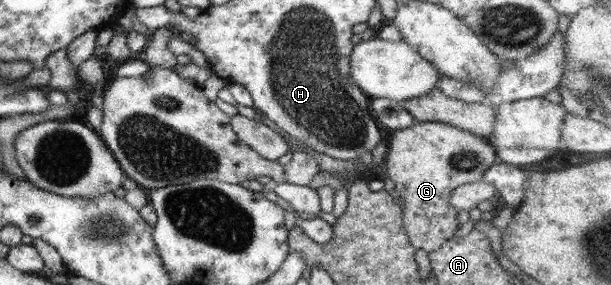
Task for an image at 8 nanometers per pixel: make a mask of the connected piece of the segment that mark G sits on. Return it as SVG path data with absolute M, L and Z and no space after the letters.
M415 120L411 127L395 130L389 139L389 148L384 156L384 167L389 177L395 183L395 188L405 202L403 210L403 225L408 235L409 243L417 249L427 253L440 248L448 239L451 239L459 226L457 210L449 203L452 191L460 185L473 183L482 179L484 173L493 165L499 163L495 145L488 139L477 137L469 131L453 127L447 123Z

